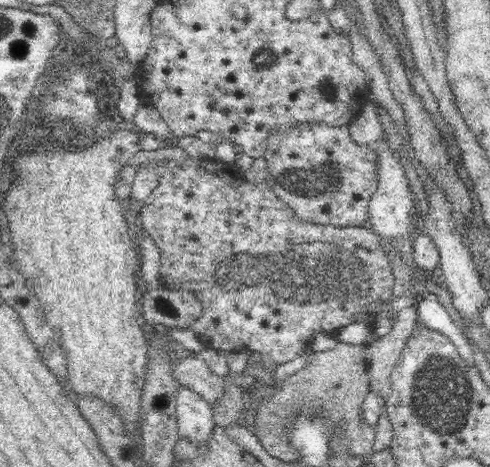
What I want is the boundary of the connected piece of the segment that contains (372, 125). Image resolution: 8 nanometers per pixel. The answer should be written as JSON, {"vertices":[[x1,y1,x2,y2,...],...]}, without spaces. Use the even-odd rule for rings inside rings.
{"vertices":[[368,99,358,114,349,122,348,131,351,140,360,146,379,140,384,136,384,128,376,114,375,103]]}

